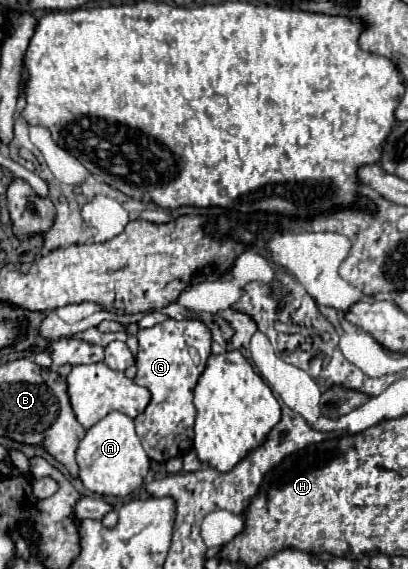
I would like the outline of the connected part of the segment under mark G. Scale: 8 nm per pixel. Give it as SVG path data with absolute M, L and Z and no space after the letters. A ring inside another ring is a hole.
M166 319L150 329L138 331L140 351L136 357L136 385L150 391L152 399L136 423L136 433L142 439L144 451L156 463L166 463L174 457L184 457L192 449L194 439L194 403L192 393L212 355L212 331L198 319Z

